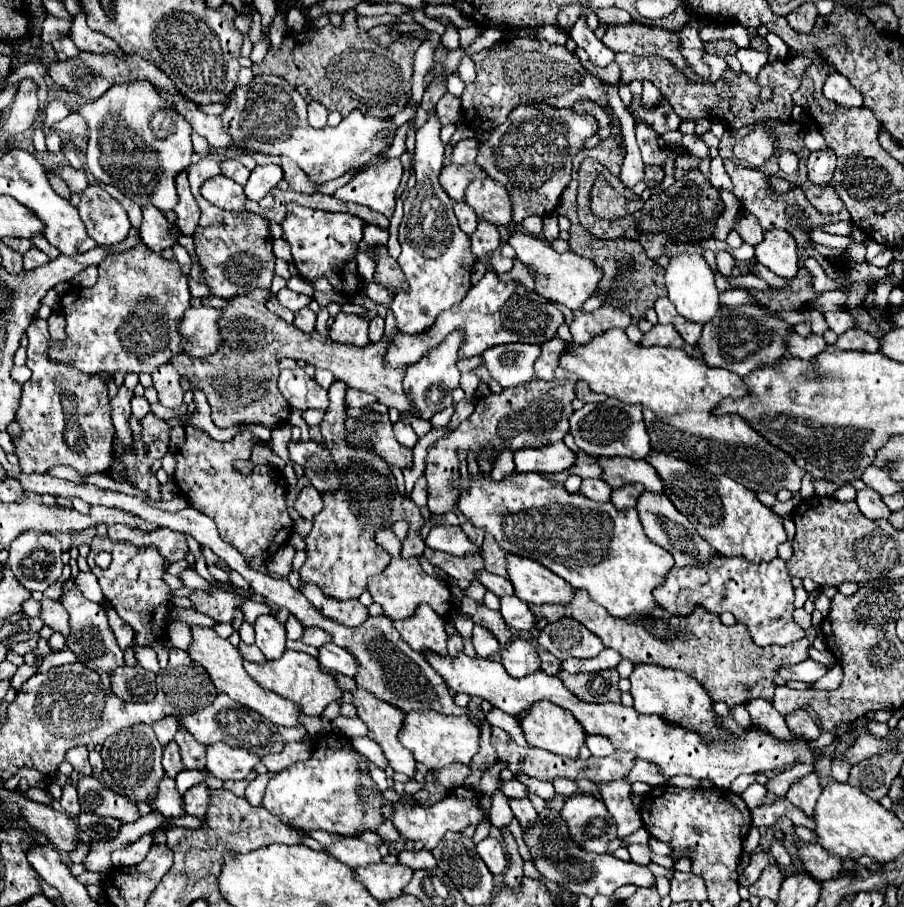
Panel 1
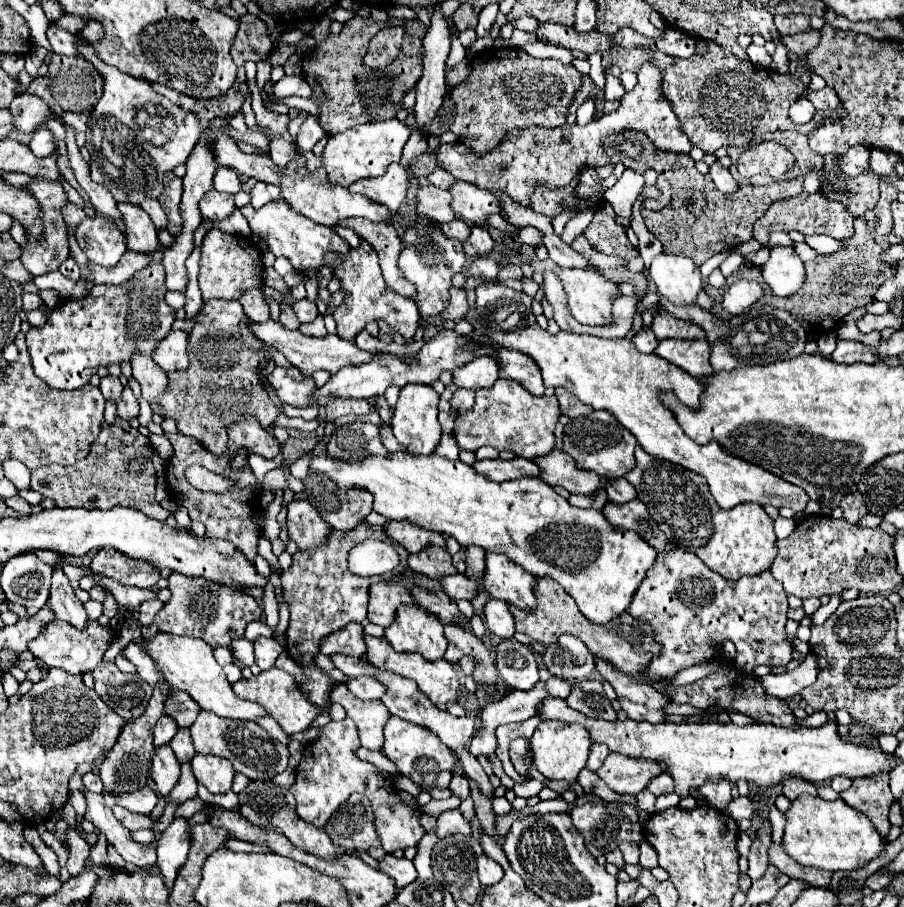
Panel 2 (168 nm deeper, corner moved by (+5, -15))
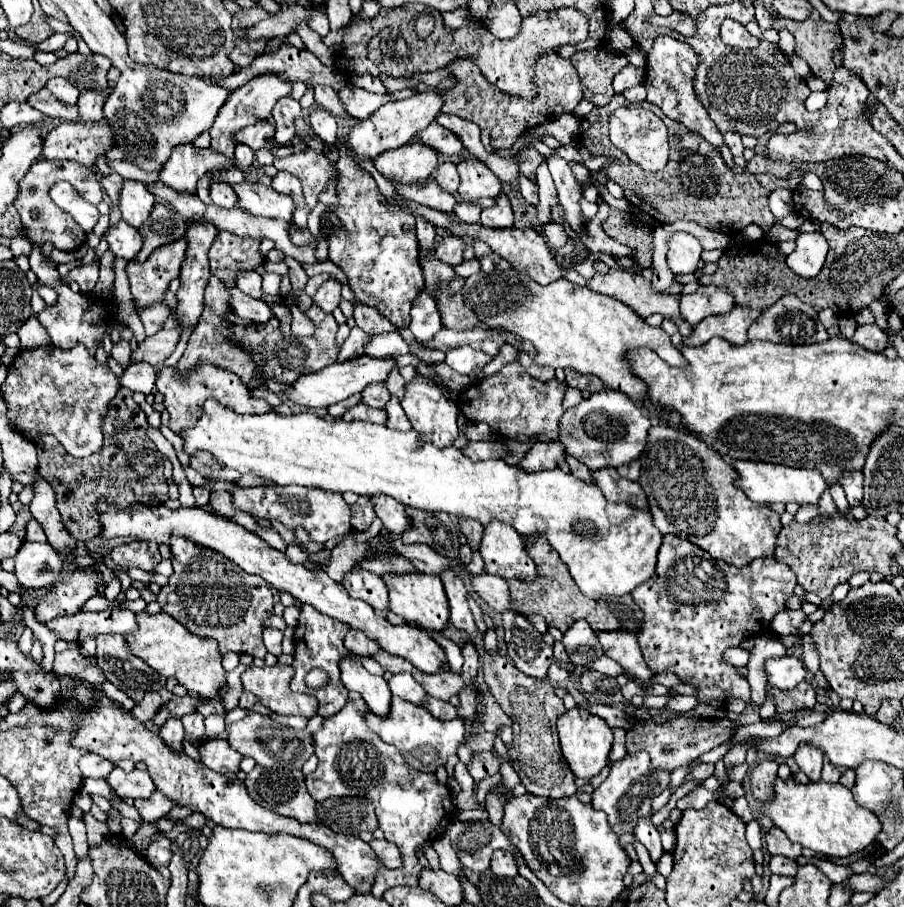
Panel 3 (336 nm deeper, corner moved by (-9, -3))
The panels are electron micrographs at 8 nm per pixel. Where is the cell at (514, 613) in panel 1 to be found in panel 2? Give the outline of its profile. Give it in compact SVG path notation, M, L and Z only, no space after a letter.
M491 598L485 604L485 624L499 638L513 638L513 634L515 634L515 624L513 624L513 616L509 612L509 606L501 600Z

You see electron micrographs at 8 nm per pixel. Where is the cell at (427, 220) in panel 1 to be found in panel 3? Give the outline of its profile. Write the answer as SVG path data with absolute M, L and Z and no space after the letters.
M457 236L441 238L435 244L435 256L439 256L439 260L443 260L449 266L457 266L463 262L463 248L465 248L465 242Z

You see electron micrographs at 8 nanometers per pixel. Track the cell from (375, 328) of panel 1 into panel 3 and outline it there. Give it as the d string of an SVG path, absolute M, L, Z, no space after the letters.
M355 304L355 312L353 318L357 322L357 326L361 330L365 330L367 334L383 334L389 330L397 330L385 316L381 316L373 306L365 306L365 304Z

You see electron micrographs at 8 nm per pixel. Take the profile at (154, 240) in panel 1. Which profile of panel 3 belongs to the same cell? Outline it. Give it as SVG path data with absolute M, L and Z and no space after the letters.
M123 180L123 188L119 194L119 208L127 224L131 224L133 228L139 228L149 218L153 204L155 204L155 198L145 188L145 184Z

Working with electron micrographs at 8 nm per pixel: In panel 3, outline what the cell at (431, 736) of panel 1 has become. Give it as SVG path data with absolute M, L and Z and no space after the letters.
M393 696L391 698L391 708L389 708L389 714L387 716L379 718L373 712L367 710L365 712L365 722L367 722L367 726L375 734L379 734L381 740L385 740L387 744L397 746L399 752L403 754L405 762L411 768L419 770L419 772L435 772L437 766L445 766L447 758L457 752L459 744L467 736L463 720L459 720L459 718L449 720L449 722L435 720L427 712L427 708L417 706L417 704L411 704L411 702L405 702L405 700L399 700L399 696Z

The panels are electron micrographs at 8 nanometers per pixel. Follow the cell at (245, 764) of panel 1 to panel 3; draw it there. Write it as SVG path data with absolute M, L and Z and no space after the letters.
M205 740L197 746L201 762L213 772L237 772L243 756L235 752L227 740Z

